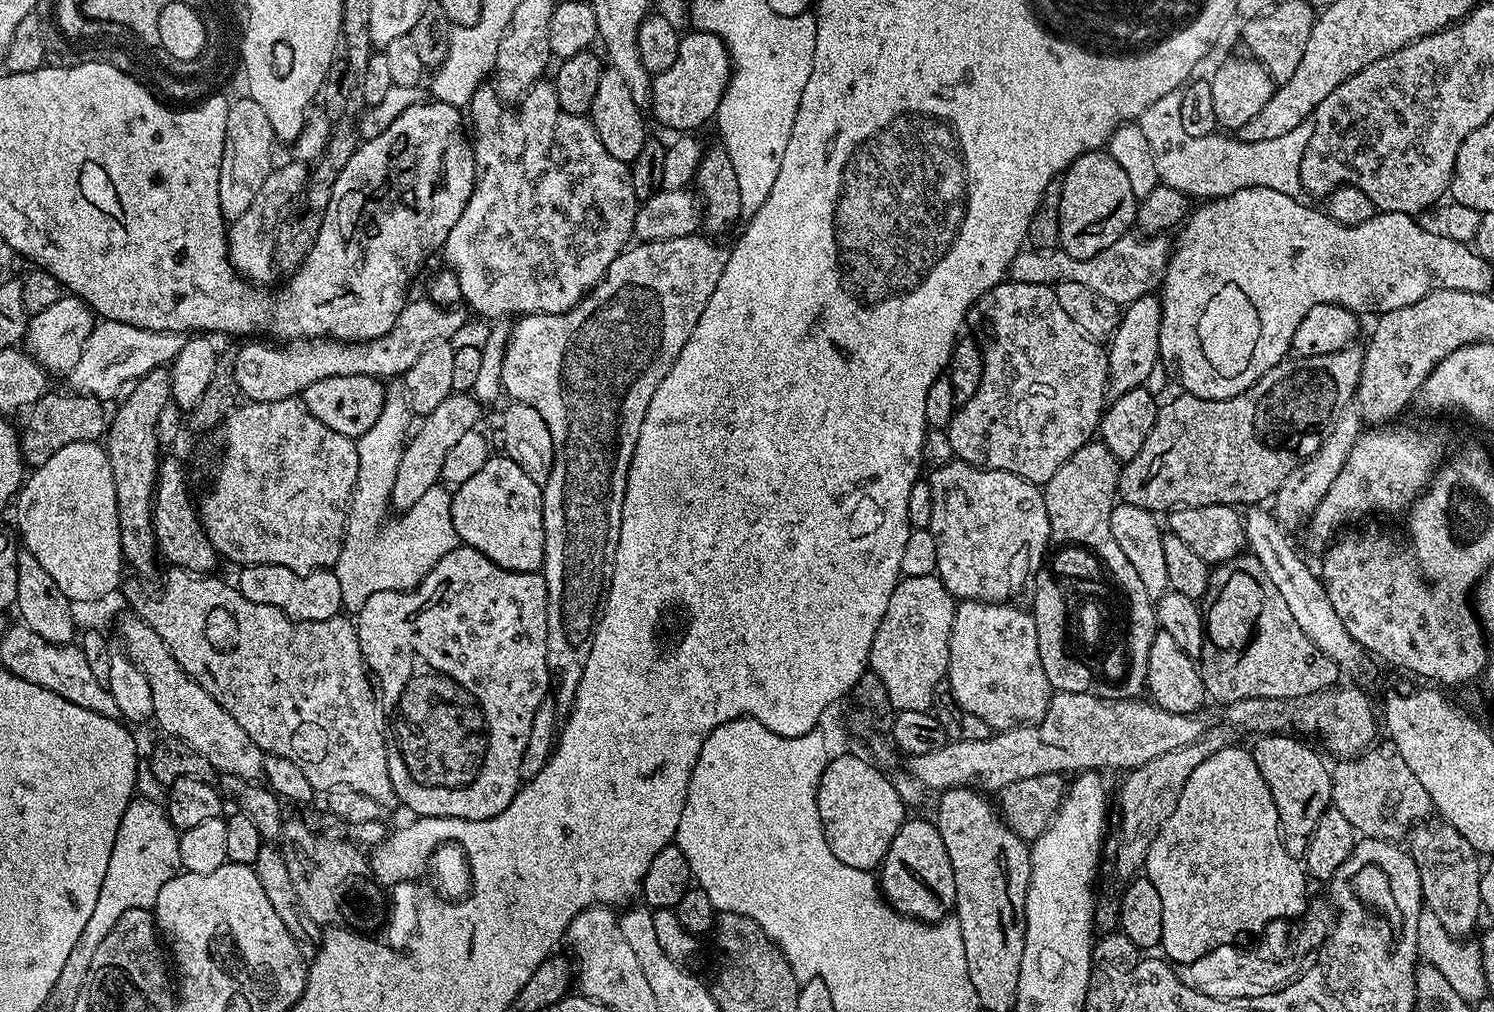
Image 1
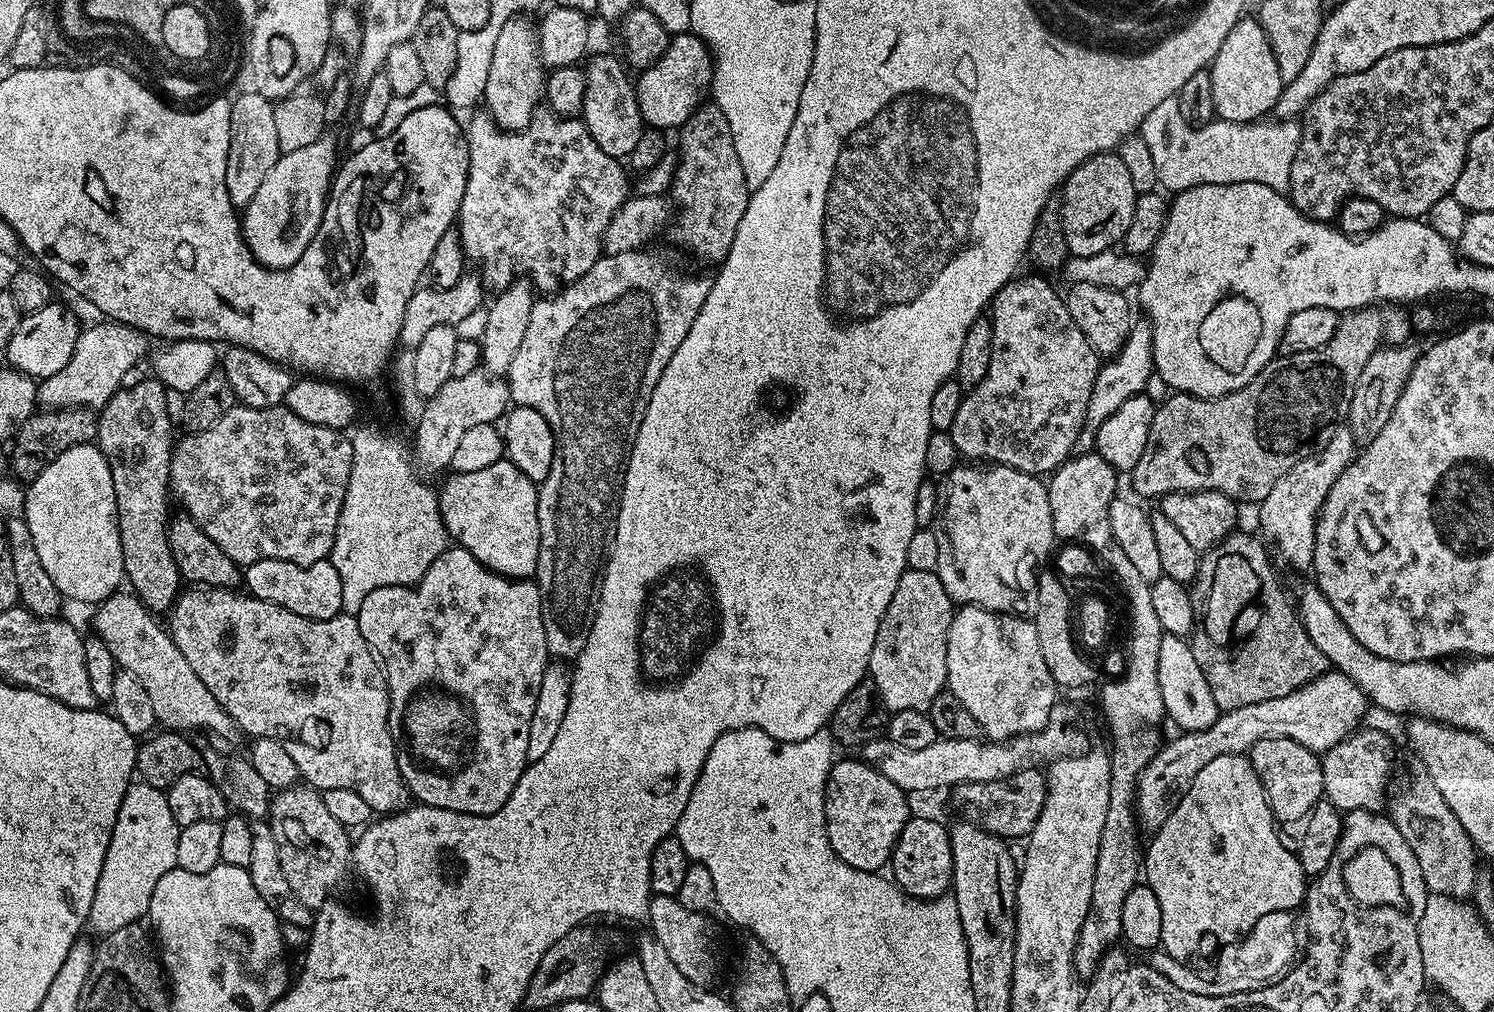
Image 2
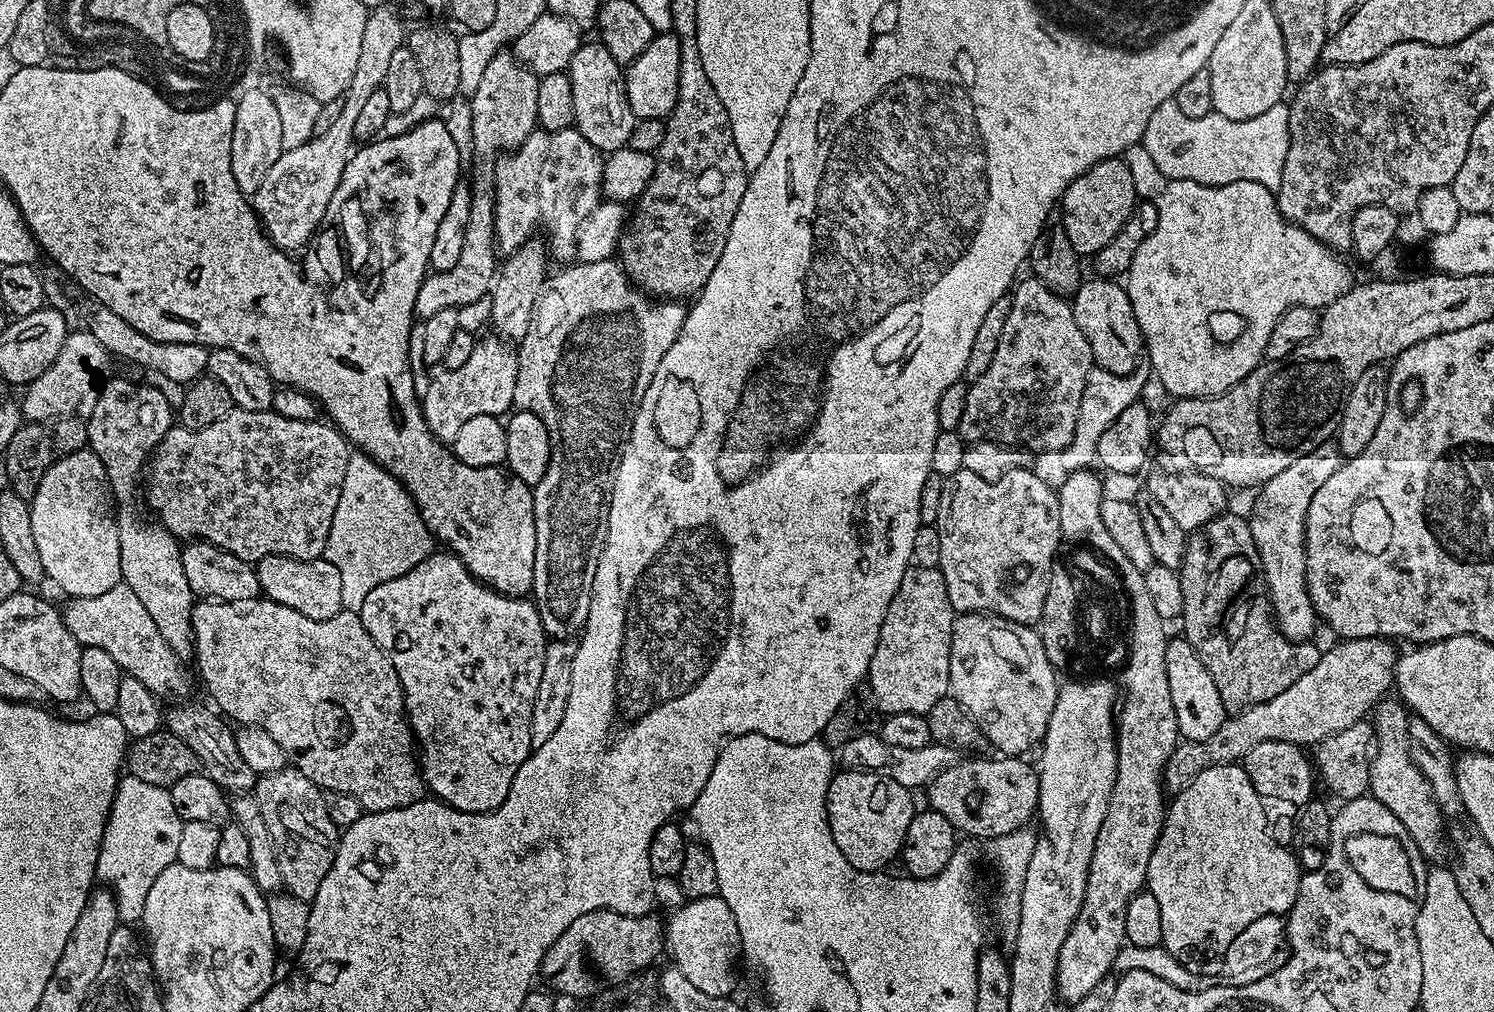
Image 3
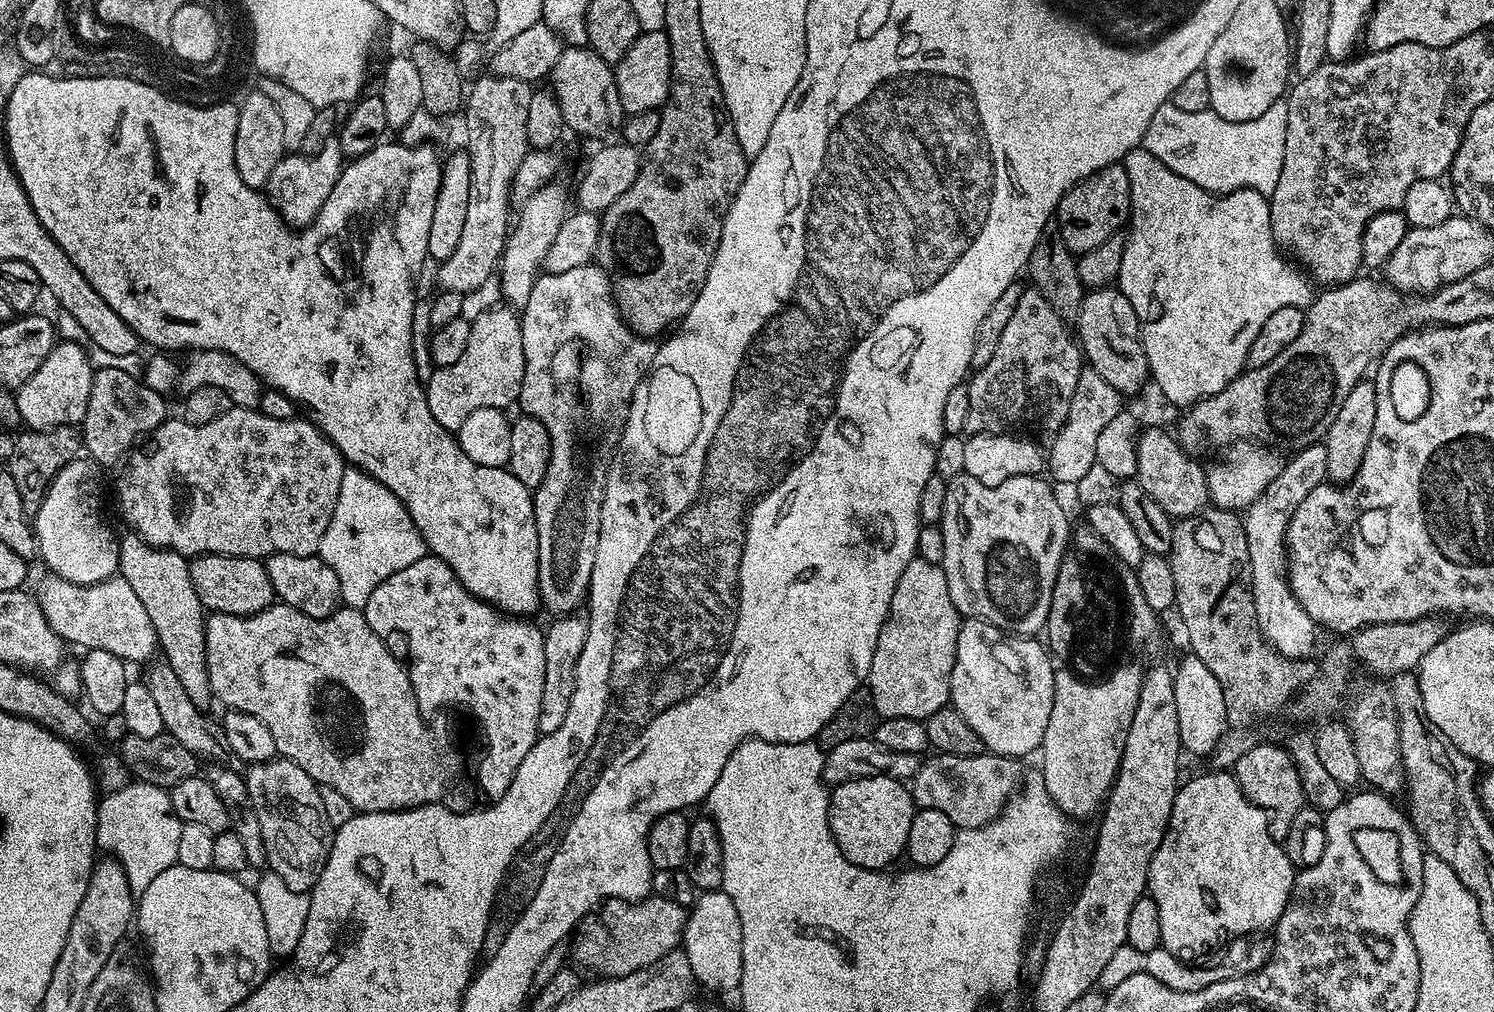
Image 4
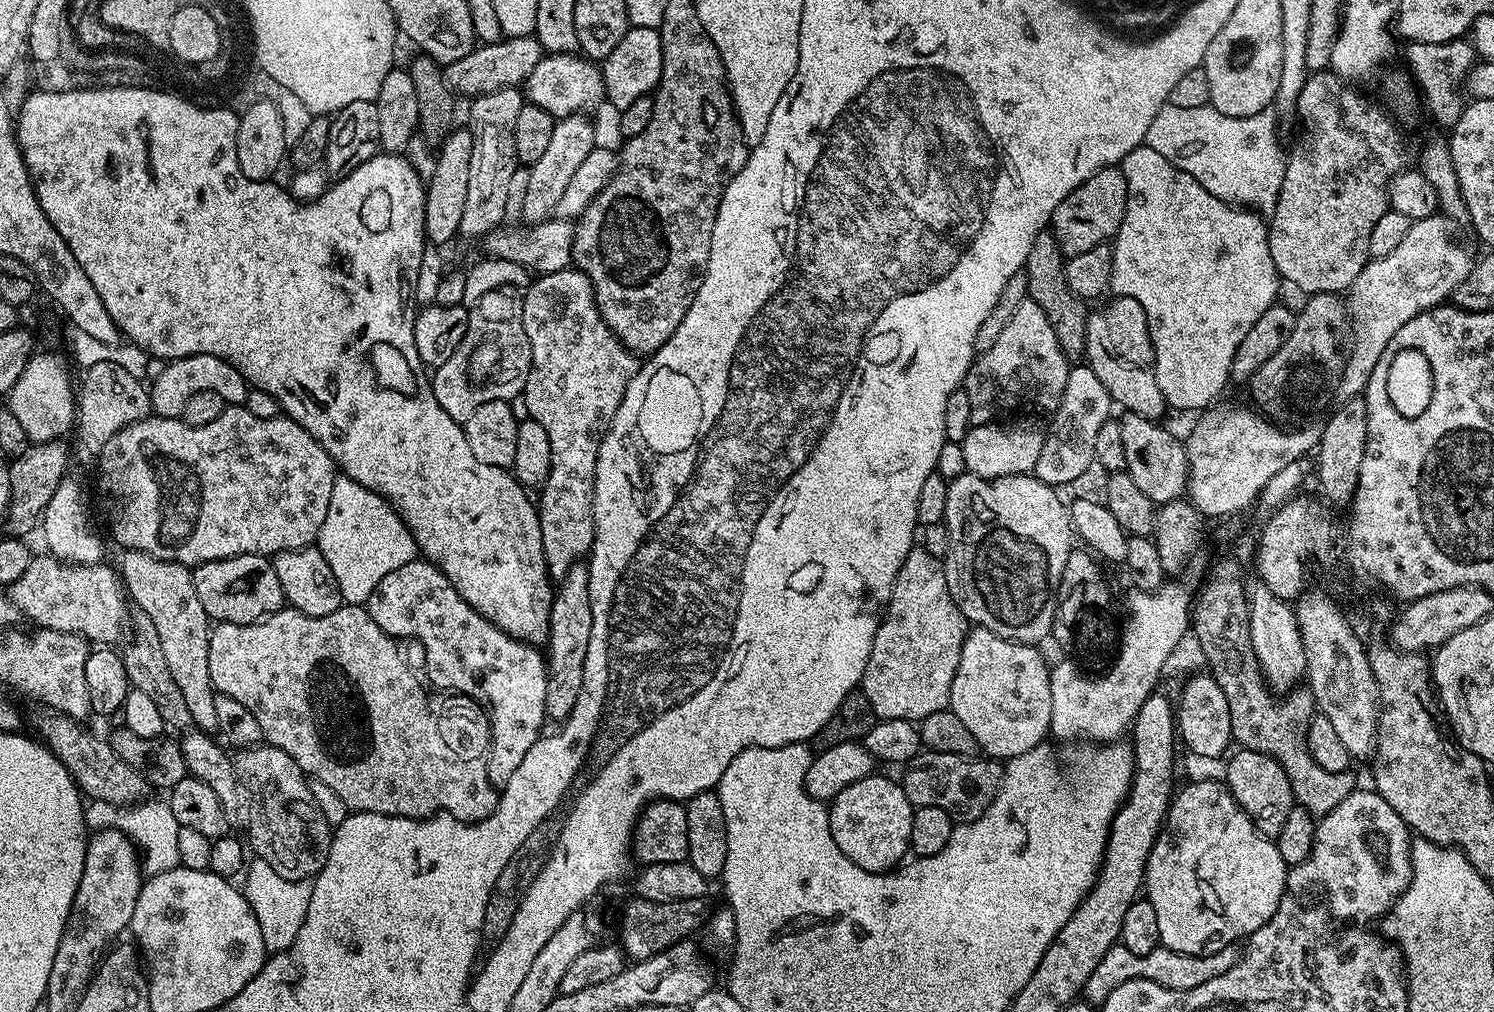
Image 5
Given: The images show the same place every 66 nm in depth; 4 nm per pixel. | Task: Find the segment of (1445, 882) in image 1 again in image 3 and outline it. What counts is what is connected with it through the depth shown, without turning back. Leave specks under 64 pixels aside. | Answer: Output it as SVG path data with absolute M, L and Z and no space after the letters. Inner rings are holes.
M1395 699L1387 700L1376 705L1370 720L1376 733L1376 743L1368 775L1368 792L1375 800L1382 802L1382 806L1386 806L1386 810L1390 810L1390 814L1394 814L1398 822L1402 822L1402 826L1406 826L1425 861L1443 861L1440 859L1443 858L1444 851L1449 851L1450 848L1446 828L1444 832L1446 817L1440 810L1440 803L1434 798L1430 782L1412 757L1410 713L1403 703Z

